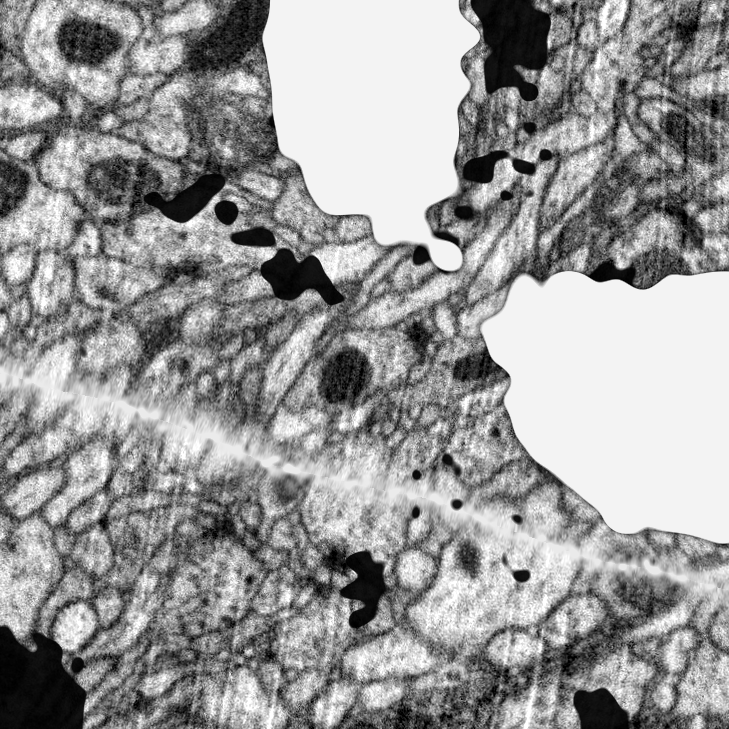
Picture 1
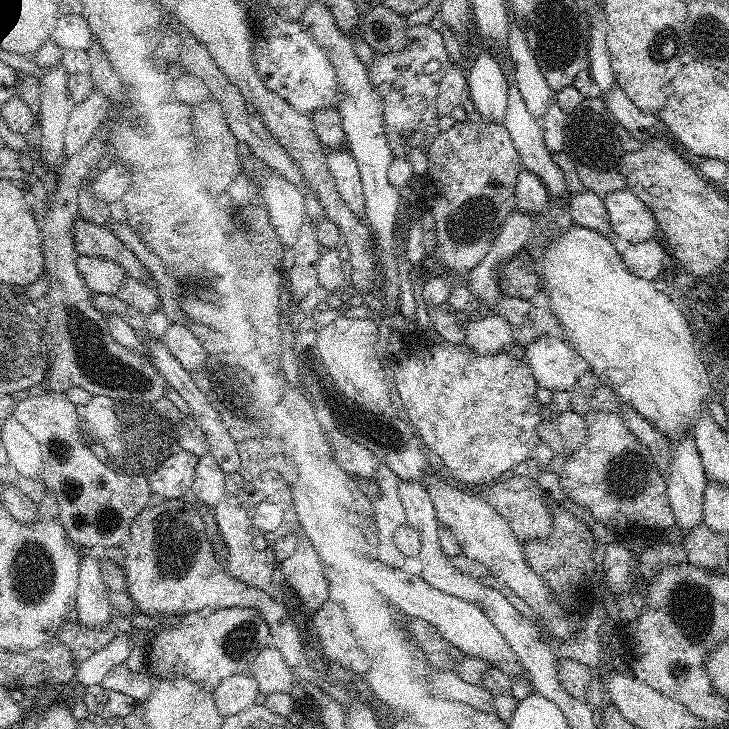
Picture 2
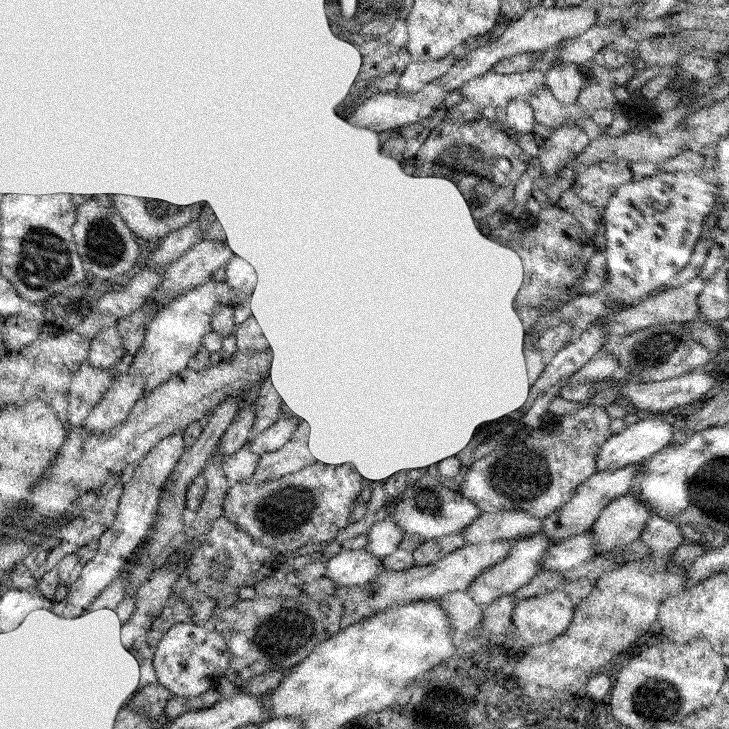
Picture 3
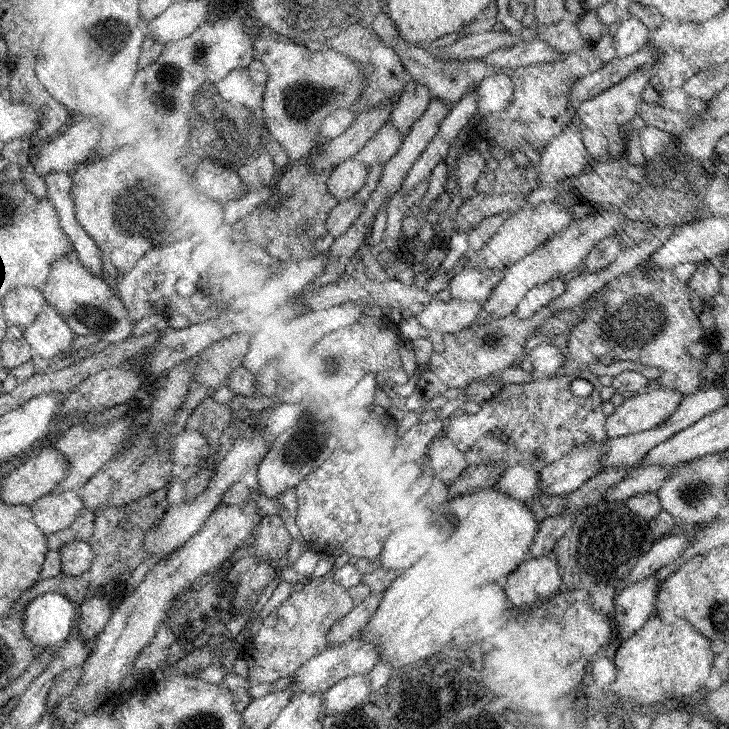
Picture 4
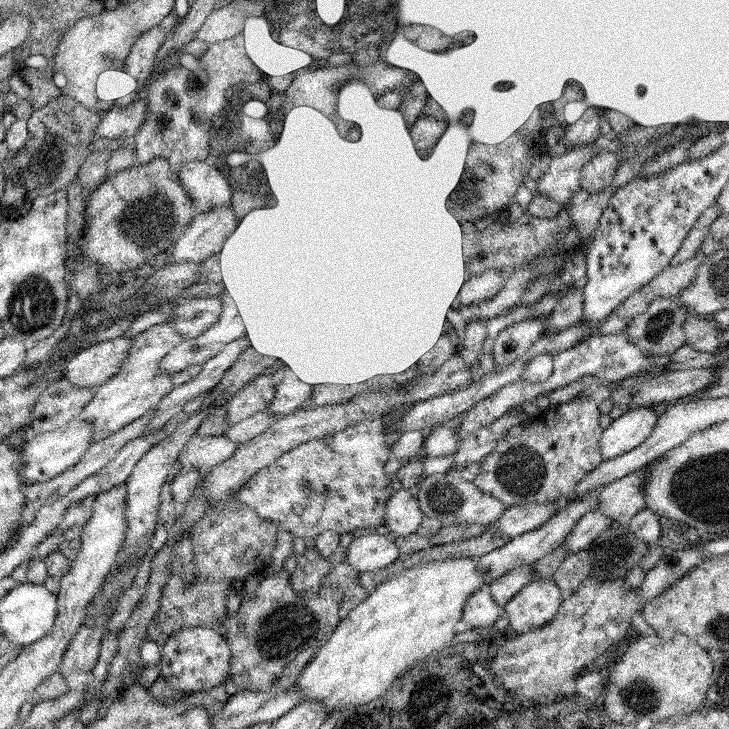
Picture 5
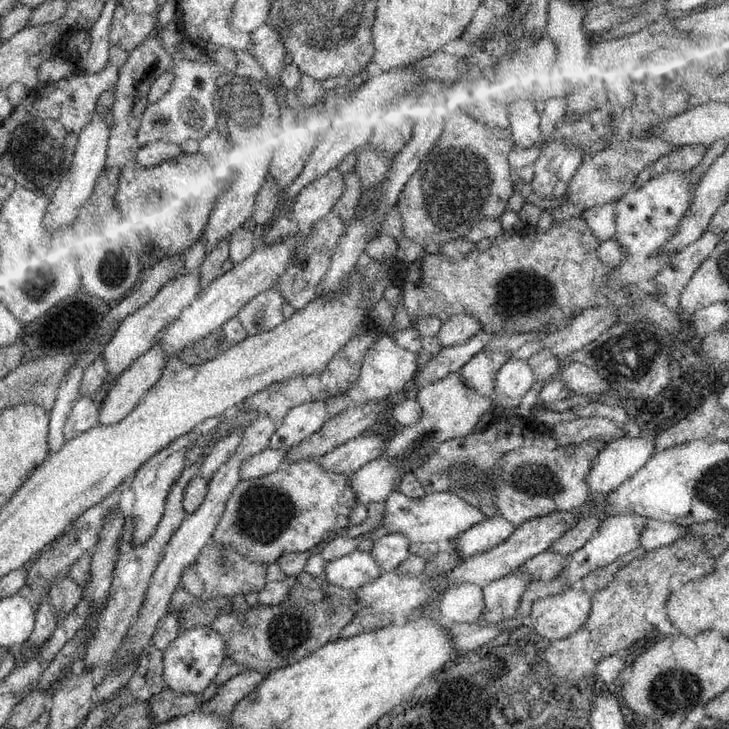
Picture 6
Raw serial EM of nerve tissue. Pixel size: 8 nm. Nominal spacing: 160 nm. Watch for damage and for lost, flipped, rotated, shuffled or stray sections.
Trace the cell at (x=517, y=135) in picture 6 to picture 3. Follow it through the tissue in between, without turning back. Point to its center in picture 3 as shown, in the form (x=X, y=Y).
(x=520, y=116)

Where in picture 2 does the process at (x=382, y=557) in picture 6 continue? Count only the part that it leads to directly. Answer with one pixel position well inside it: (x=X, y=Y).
(x=488, y=335)

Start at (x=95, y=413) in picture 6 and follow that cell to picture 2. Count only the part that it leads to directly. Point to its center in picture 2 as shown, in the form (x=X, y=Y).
(x=330, y=624)

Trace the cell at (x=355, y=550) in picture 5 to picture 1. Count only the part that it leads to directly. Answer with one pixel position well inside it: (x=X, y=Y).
(x=414, y=569)

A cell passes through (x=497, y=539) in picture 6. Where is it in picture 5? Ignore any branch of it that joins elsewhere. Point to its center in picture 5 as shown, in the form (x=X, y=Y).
(x=516, y=521)

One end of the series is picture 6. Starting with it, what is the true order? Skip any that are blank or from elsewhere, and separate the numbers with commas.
6, 3, 5, 2, 4, 1

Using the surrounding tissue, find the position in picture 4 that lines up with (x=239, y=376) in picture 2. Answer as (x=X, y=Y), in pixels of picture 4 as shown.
(x=314, y=230)

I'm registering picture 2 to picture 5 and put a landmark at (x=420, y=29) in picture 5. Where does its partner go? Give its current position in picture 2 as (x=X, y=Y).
(x=19, y=263)

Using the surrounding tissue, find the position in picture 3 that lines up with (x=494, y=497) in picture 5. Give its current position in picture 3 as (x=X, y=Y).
(x=484, y=498)

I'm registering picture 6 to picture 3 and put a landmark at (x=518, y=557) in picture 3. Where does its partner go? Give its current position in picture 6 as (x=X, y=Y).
(x=530, y=556)

